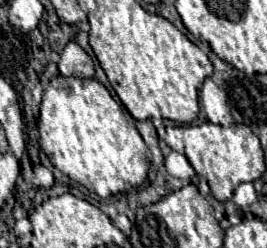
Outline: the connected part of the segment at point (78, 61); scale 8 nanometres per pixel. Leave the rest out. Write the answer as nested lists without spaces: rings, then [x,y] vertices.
[[[70,42],[62,50],[60,62],[58,62],[58,70],[60,70],[62,76],[94,78],[94,62],[76,42]]]

